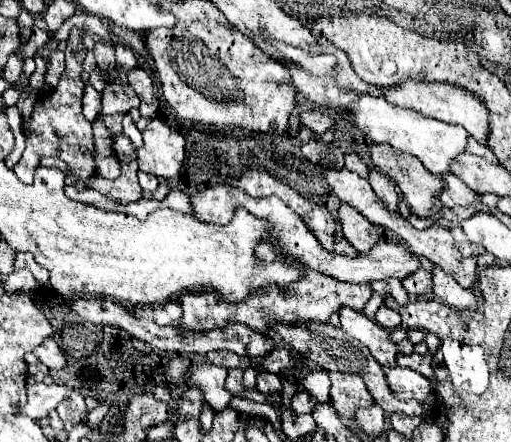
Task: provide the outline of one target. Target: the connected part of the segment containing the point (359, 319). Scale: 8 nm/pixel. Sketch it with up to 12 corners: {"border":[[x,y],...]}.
{"border":[[339,309],[341,329],[361,341],[381,367],[395,367],[399,349],[389,329],[361,311]]}

